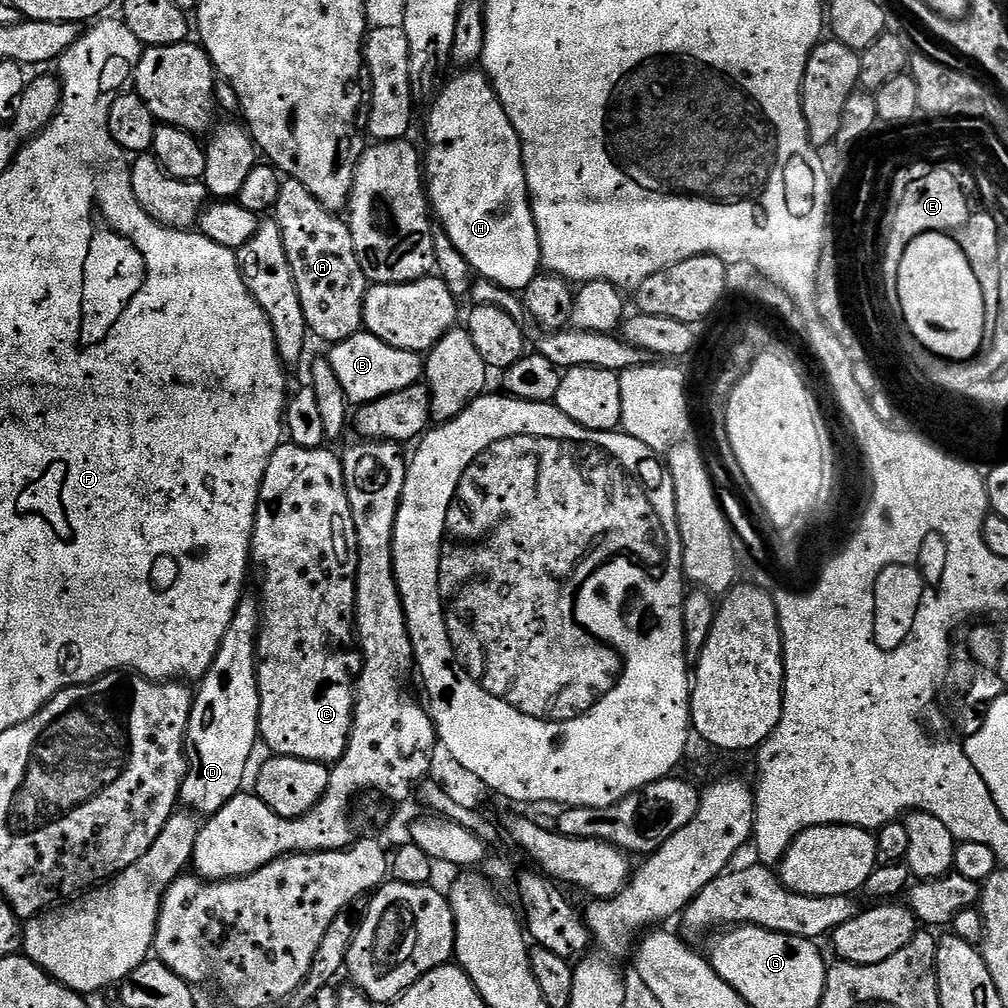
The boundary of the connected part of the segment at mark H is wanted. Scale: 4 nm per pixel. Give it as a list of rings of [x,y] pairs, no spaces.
[[[460,70],[455,74],[457,76],[444,89],[439,89],[428,112],[426,195],[435,219],[444,228],[450,242],[458,246],[473,273],[502,289],[520,294],[526,286],[530,286],[530,282],[534,282],[542,268],[538,230],[534,226],[532,202],[528,198],[520,139],[512,120],[506,118],[506,110],[502,110],[502,102],[487,75],[480,70]]]

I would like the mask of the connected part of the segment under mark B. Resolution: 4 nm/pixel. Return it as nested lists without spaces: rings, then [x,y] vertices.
[[[366,330],[331,345],[327,351],[326,358],[334,368],[334,375],[338,377],[338,383],[342,385],[349,405],[352,406],[369,404],[378,398],[386,398],[386,394],[406,390],[421,383],[425,375],[425,361],[421,353],[398,350]]]

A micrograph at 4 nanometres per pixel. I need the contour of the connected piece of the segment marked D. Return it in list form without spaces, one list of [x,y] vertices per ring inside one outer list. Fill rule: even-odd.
[[[251,594],[241,596],[226,638],[222,638],[222,646],[218,646],[218,654],[204,679],[199,681],[192,701],[186,741],[188,772],[180,787],[180,799],[185,809],[204,818],[222,810],[245,787],[248,759],[256,744],[258,748],[260,691],[256,677],[256,642],[261,623],[261,601]]]

